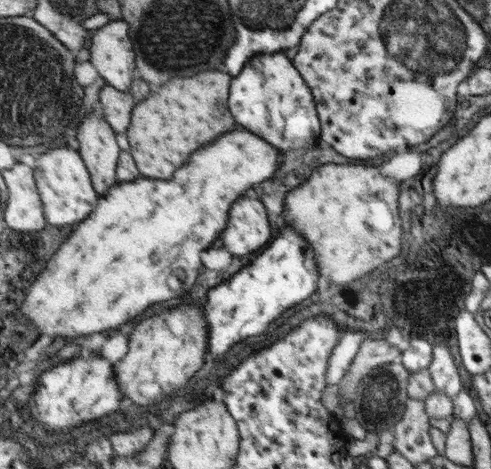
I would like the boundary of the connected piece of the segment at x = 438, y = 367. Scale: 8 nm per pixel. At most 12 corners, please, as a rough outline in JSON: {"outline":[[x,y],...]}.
{"outline":[[444,338],[432,345],[427,366],[438,391],[453,398],[461,380]]}

